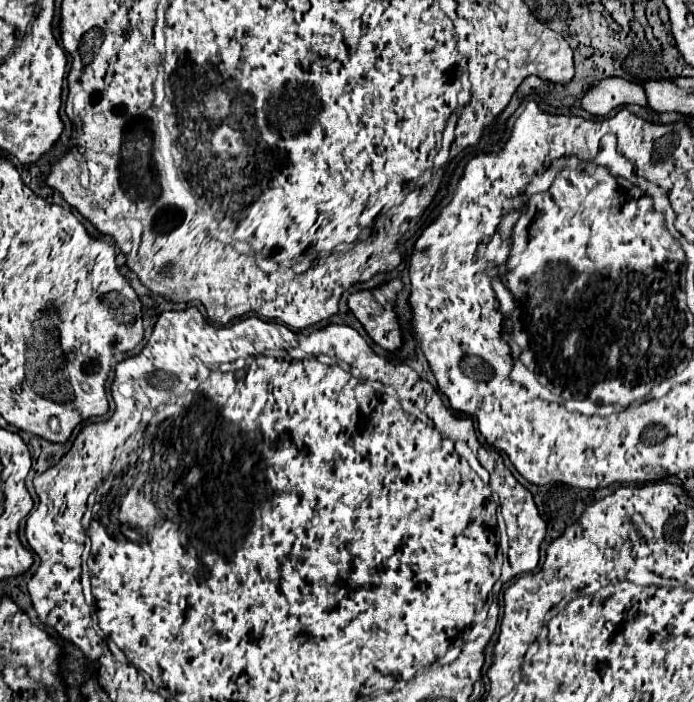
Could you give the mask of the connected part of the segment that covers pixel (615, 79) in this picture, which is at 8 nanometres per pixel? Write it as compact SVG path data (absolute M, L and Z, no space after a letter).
M611 76L611 78L593 82L591 88L583 94L583 98L579 102L579 106L593 116L605 116L621 104L647 106L647 100L645 100L643 88L639 84L633 84L619 76Z

